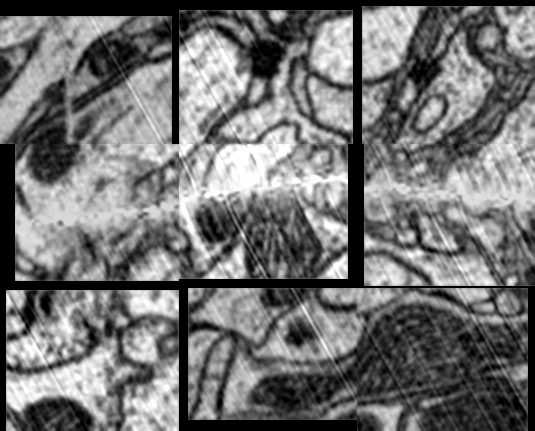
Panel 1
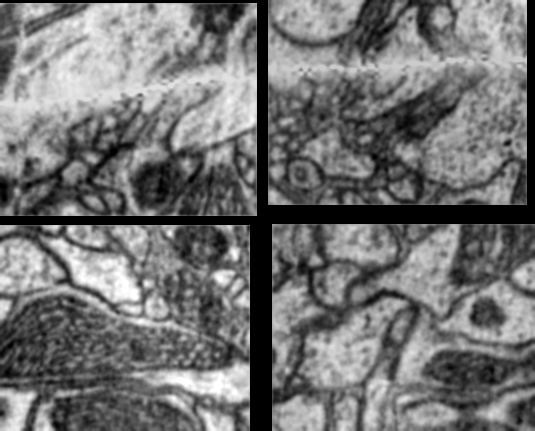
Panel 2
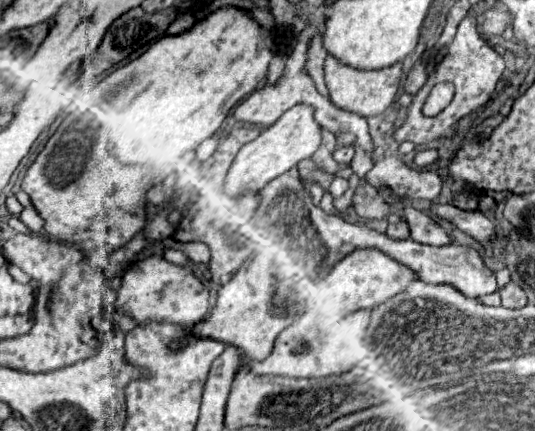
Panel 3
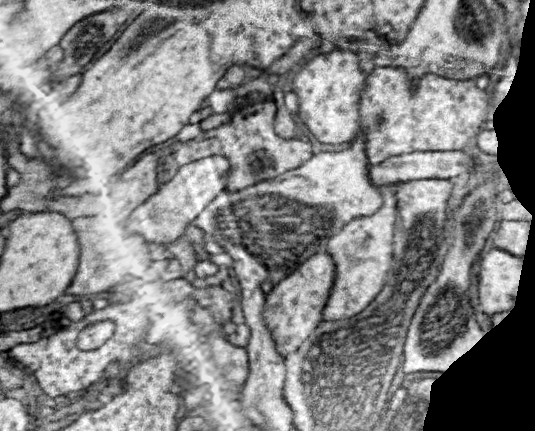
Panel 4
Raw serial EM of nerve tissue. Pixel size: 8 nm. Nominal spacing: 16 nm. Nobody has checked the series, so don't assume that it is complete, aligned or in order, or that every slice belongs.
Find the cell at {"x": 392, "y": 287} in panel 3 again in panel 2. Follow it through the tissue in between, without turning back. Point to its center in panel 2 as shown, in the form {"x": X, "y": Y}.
{"x": 17, "y": 265}

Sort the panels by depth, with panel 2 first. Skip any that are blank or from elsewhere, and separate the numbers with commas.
2, 1, 3, 4

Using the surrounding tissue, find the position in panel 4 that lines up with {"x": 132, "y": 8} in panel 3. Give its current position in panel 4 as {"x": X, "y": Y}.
{"x": 61, "y": 37}

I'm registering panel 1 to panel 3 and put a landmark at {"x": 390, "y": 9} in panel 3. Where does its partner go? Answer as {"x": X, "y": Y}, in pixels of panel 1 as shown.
{"x": 381, "y": 23}

